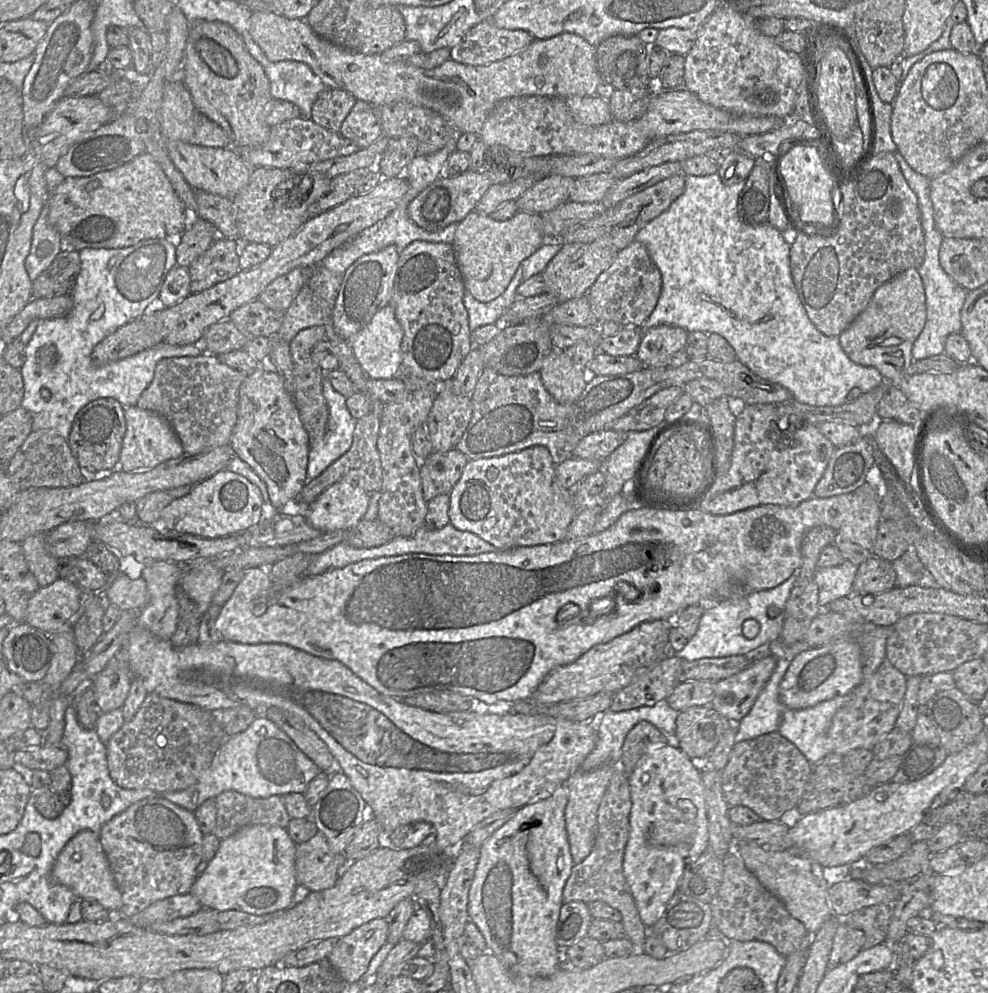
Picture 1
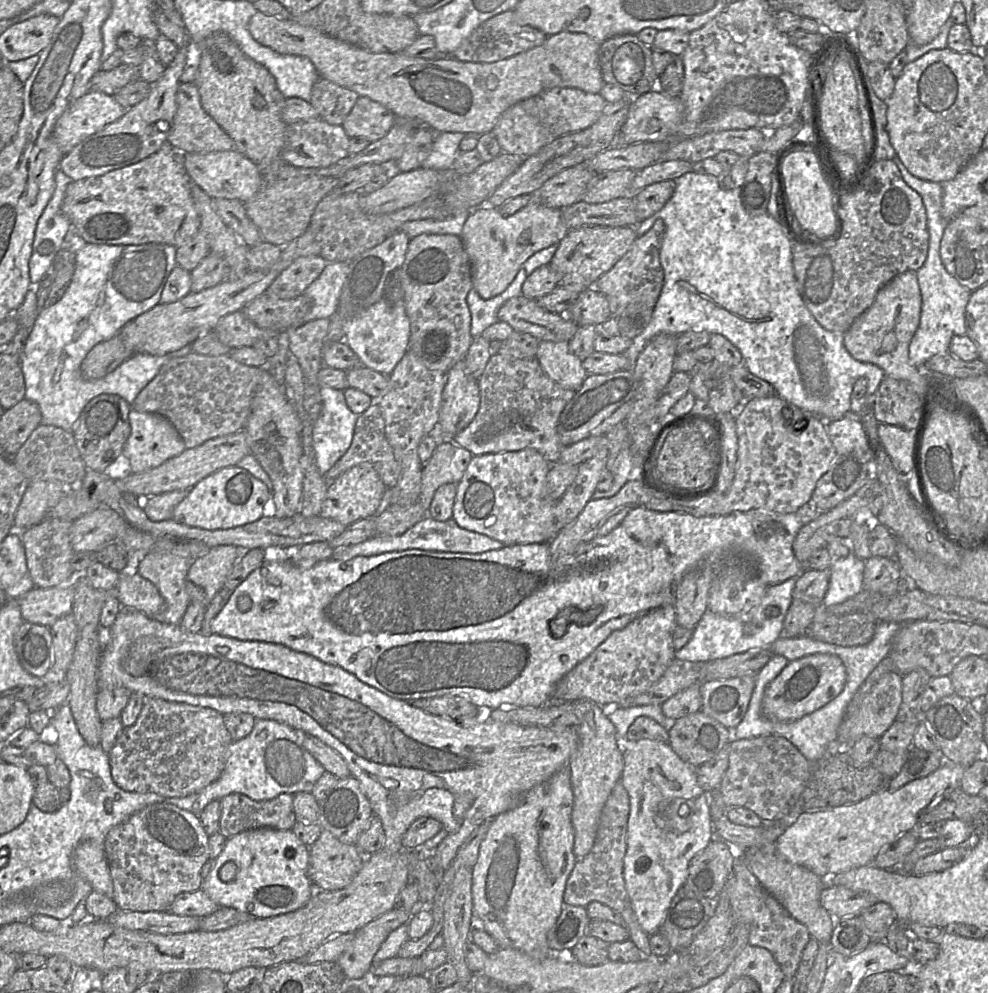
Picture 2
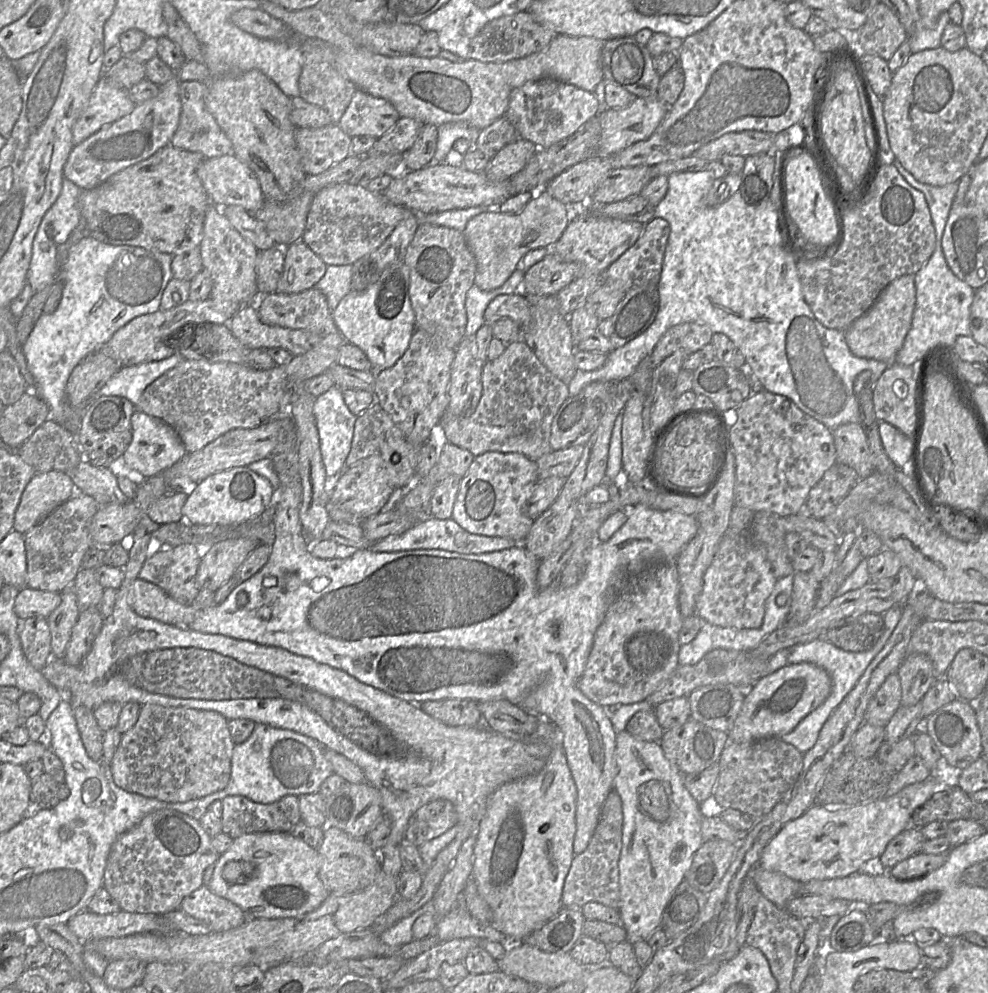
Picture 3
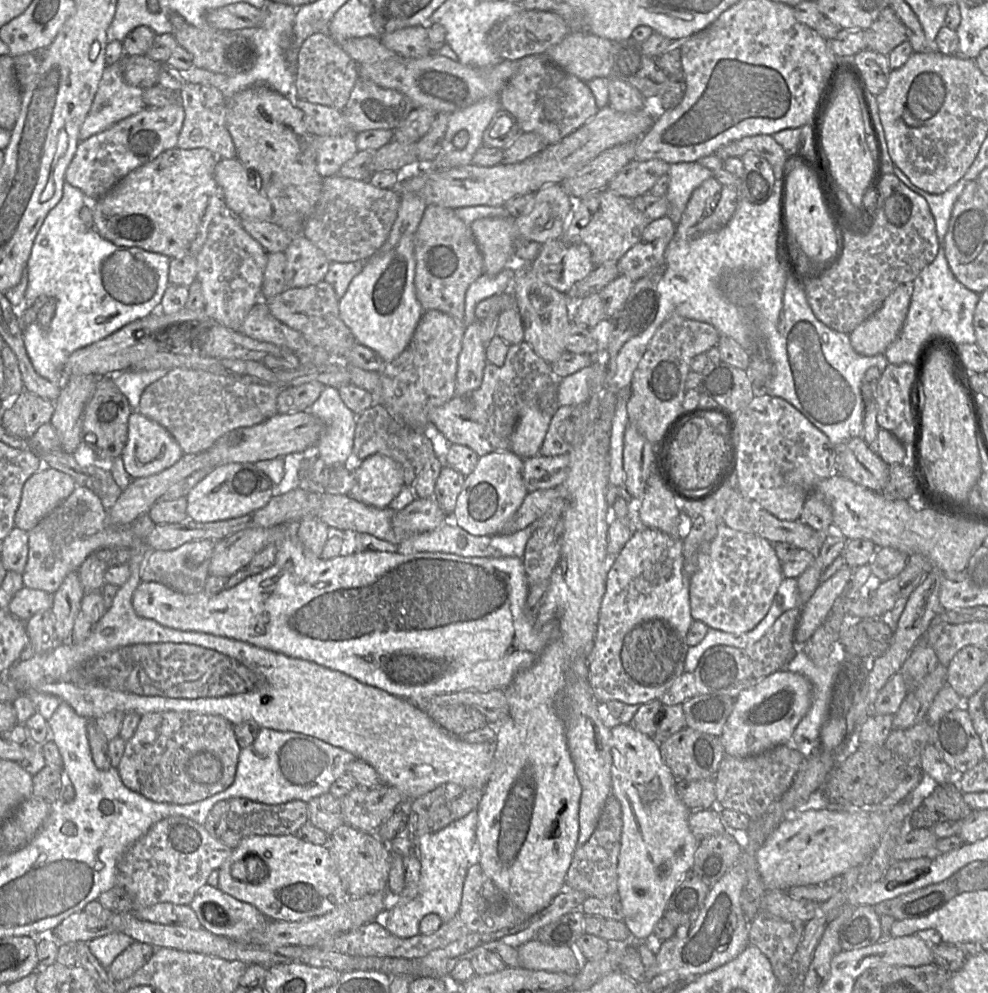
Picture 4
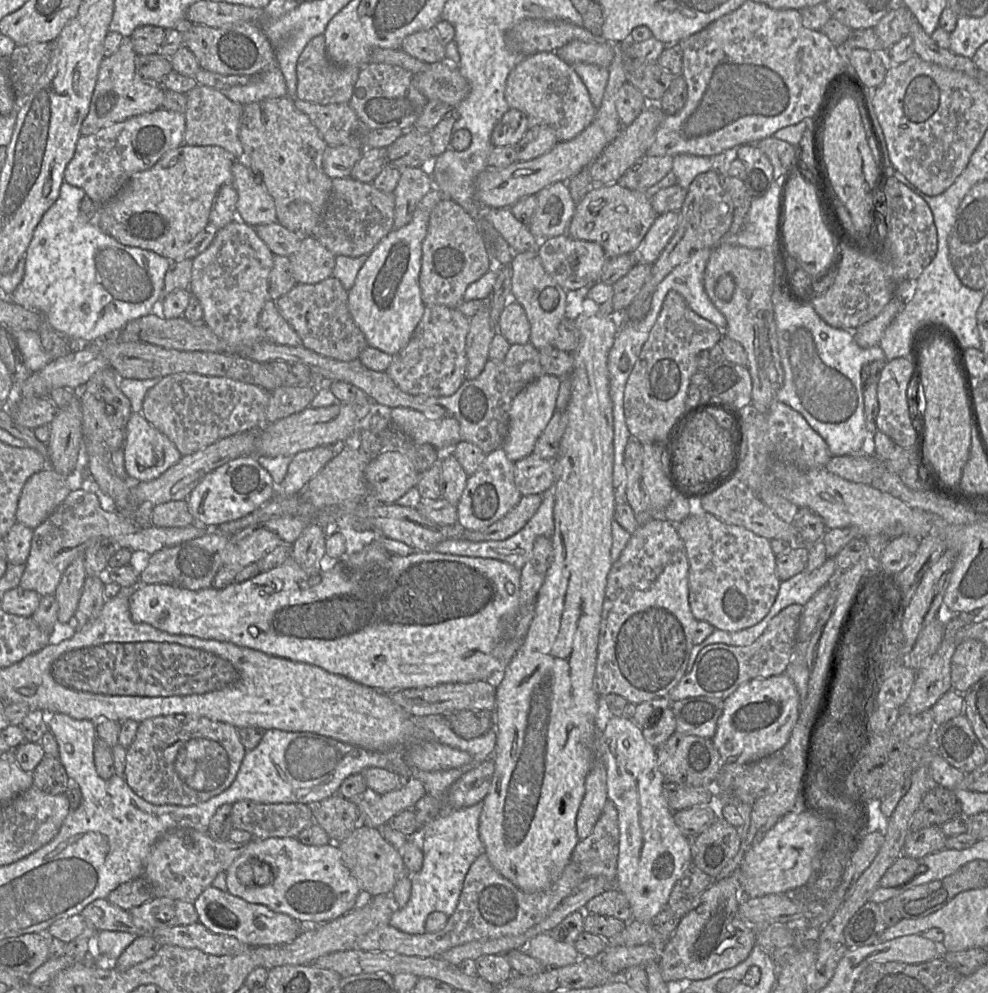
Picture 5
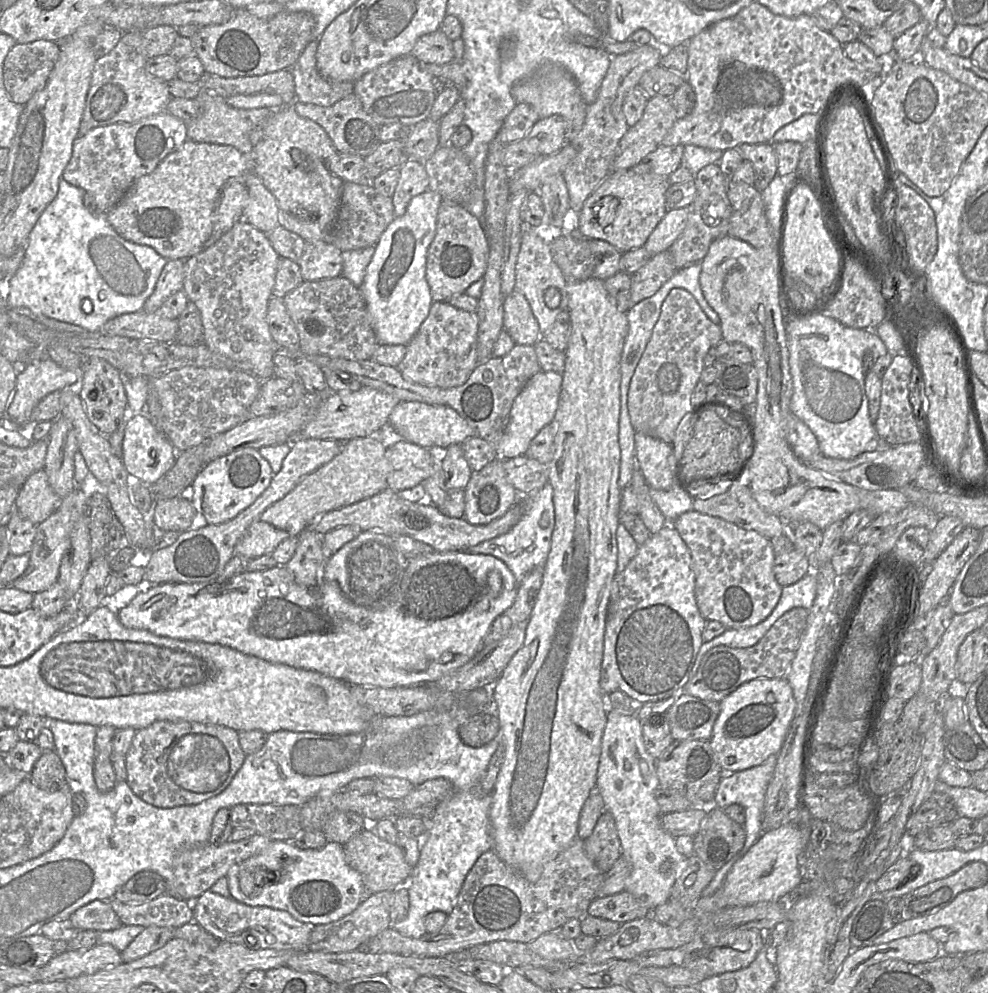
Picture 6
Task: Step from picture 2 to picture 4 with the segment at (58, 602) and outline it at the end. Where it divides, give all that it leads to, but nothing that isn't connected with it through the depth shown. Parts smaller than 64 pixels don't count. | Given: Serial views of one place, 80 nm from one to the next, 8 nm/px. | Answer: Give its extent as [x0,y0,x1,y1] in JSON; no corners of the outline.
[9,587,53,622]

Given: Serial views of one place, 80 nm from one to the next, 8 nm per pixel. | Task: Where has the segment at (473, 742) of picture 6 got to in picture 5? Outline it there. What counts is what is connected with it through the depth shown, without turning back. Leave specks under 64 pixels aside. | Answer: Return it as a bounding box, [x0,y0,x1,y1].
[445,710,494,740]

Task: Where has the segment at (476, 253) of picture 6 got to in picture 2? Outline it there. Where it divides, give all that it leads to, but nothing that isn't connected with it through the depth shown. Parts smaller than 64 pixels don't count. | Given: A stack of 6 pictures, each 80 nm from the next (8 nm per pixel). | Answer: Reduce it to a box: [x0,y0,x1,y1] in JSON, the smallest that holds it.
[398,234,473,373]

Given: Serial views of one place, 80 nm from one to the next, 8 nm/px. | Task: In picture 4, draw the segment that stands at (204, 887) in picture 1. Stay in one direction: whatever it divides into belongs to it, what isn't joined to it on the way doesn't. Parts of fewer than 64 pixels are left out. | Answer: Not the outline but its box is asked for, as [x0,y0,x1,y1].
[217,834,348,921]

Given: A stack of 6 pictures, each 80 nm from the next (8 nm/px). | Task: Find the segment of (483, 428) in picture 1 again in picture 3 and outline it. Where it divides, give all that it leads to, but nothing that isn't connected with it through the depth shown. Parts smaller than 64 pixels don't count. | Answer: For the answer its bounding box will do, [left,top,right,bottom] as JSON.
[439,339,569,461]

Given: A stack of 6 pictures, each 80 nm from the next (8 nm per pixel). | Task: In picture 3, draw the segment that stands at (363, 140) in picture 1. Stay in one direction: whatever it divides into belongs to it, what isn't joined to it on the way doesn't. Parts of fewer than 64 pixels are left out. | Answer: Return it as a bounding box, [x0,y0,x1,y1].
[338,89,400,139]

